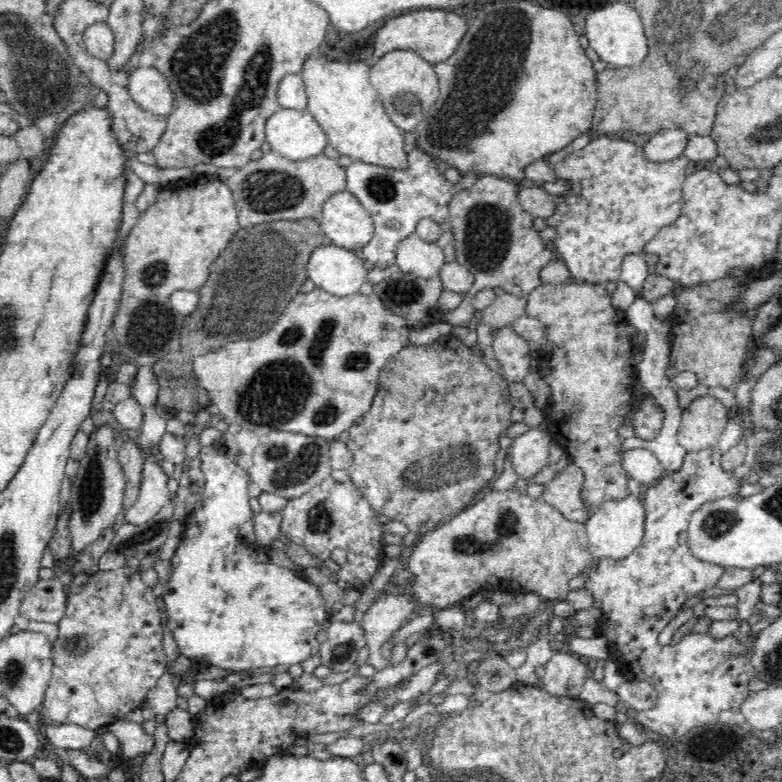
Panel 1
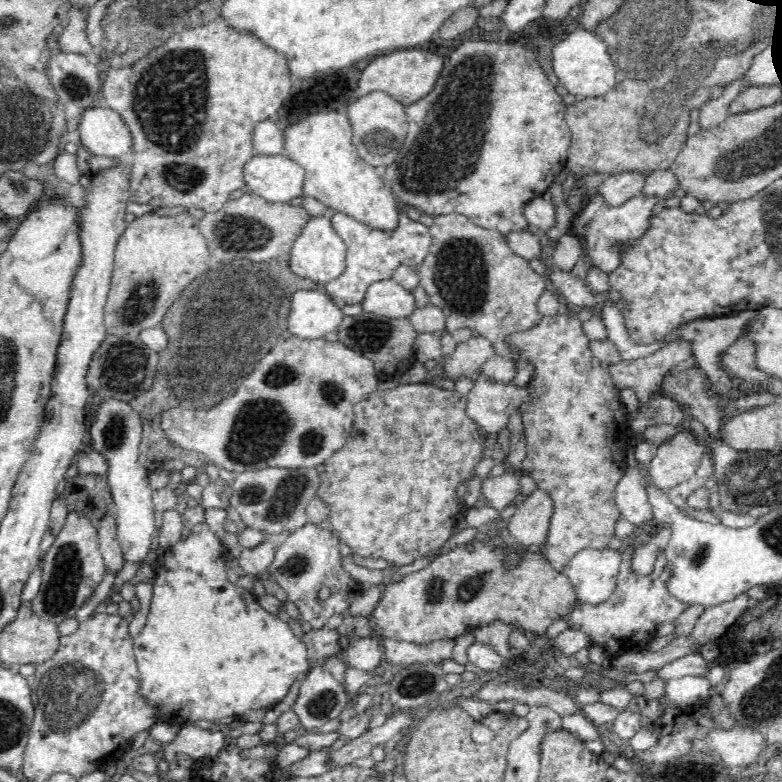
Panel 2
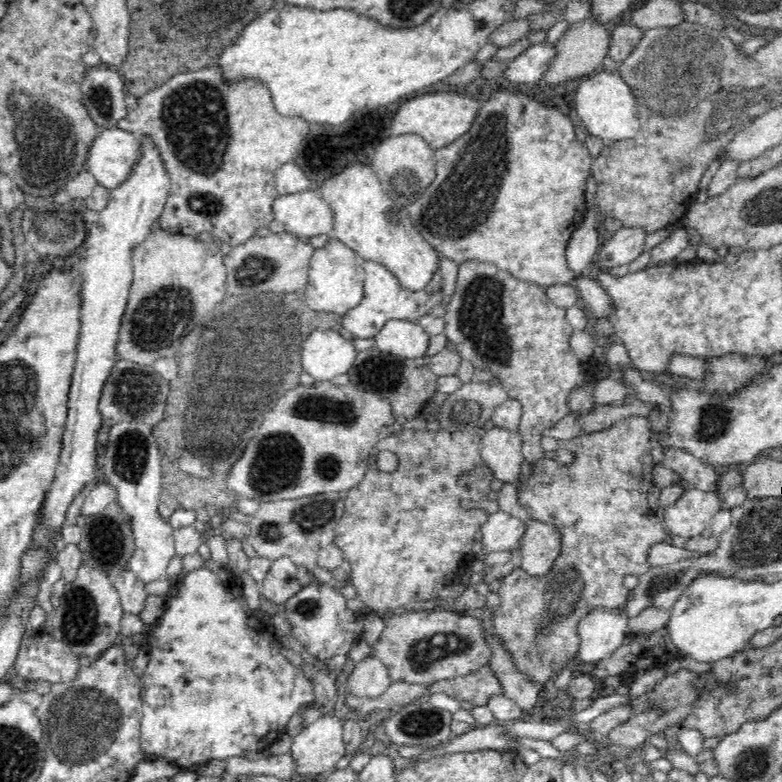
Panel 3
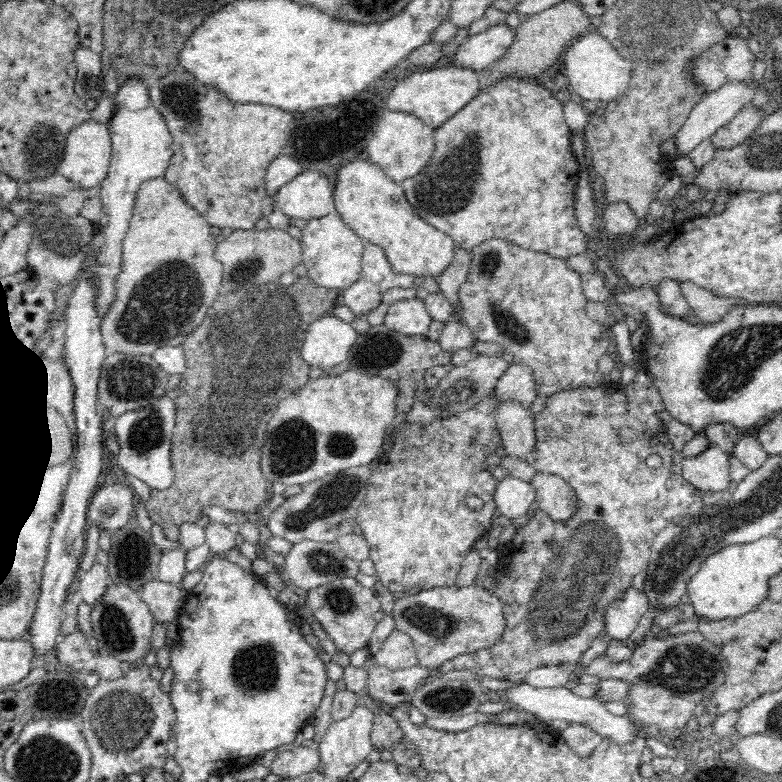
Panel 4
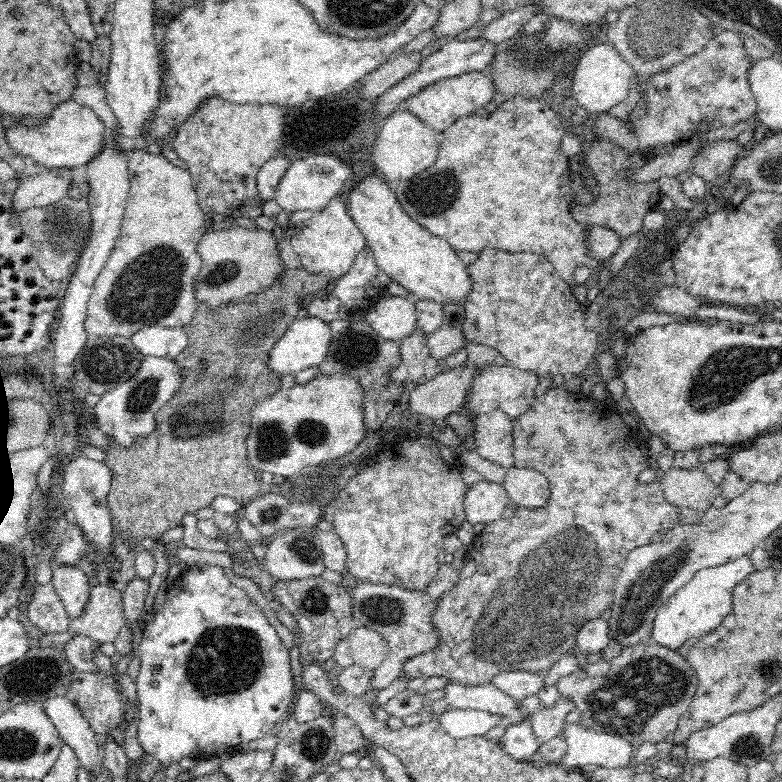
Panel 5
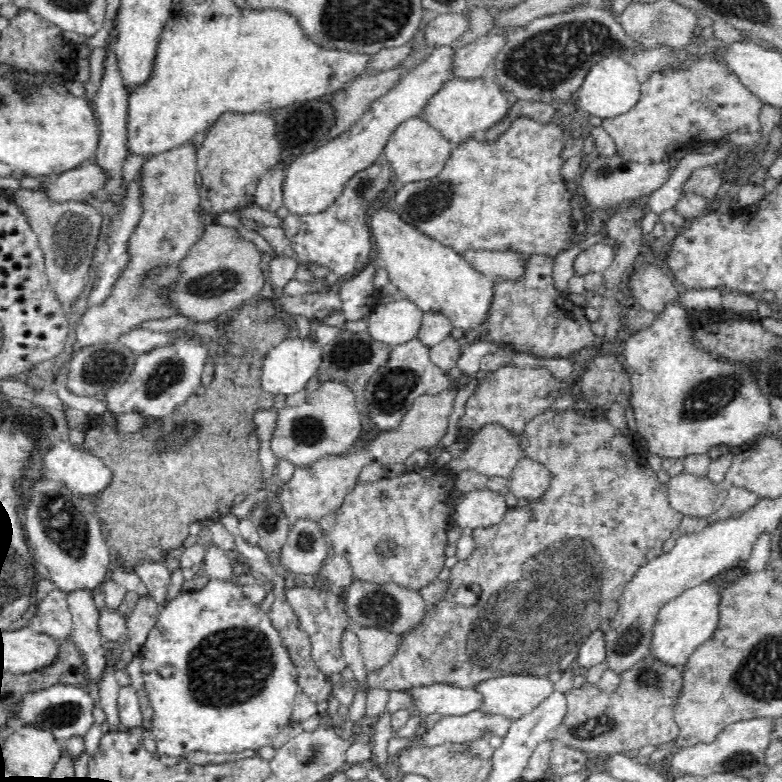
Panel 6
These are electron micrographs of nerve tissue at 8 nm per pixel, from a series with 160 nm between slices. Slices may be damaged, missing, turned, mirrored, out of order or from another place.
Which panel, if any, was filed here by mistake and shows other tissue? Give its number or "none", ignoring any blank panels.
none

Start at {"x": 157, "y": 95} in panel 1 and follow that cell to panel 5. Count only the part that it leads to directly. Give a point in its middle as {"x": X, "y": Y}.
{"x": 73, "y": 137}

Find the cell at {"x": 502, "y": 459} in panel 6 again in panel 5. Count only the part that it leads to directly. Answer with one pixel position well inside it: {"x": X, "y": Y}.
{"x": 494, "y": 429}

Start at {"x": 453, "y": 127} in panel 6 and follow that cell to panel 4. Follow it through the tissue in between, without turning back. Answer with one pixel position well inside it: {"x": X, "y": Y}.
{"x": 433, "y": 96}

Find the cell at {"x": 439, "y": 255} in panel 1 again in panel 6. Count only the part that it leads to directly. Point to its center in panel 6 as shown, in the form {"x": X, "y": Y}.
{"x": 394, "y": 322}

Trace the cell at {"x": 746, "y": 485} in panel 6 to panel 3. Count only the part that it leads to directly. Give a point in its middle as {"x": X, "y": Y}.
{"x": 763, "y": 478}

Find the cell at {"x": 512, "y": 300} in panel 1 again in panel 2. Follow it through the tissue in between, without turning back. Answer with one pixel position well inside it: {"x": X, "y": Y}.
{"x": 468, "y": 358}

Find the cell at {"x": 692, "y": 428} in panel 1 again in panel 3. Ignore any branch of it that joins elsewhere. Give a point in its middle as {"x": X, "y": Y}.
{"x": 692, "y": 515}

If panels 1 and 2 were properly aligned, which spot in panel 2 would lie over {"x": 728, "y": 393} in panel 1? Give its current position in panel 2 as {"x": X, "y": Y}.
{"x": 700, "y": 421}

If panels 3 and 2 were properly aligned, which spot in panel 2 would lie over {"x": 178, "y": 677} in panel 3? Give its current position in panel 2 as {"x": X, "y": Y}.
{"x": 173, "y": 649}

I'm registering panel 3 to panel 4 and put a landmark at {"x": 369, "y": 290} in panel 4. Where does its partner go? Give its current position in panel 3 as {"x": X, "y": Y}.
{"x": 371, "y": 315}

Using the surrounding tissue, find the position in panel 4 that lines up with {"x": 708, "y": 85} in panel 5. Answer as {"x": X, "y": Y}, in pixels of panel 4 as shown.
{"x": 712, "y": 75}

